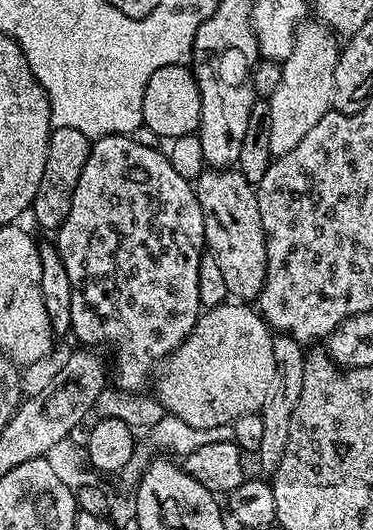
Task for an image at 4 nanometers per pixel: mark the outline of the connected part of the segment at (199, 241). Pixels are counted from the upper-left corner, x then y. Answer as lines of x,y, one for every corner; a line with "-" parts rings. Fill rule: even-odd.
127,135
98,138
92,144
91,154
85,163
85,171
81,171
81,179
73,191
73,203
69,207
69,215
62,227
57,230
57,237
59,237
57,248
61,255
61,263
65,263
65,275
69,275
69,287
73,295
73,303
71,304
71,333
73,337
76,337
79,340
78,344
83,347
115,345
114,388
123,390
127,394
138,394
140,391
146,390
148,388
147,372
151,368
154,370
185,340
201,316
198,267
201,266
201,259
205,254
205,223
199,200
195,194
194,184
181,179
181,175
177,175
177,171
173,171
166,156
158,149
141,147
140,144
131,141
130,136

